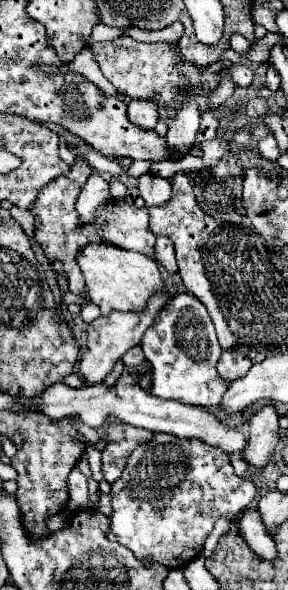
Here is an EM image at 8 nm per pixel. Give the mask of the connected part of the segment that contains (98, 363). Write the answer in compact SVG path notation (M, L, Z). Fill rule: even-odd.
M158 293L154 295L154 299L150 299L148 307L144 313L112 313L110 317L98 317L94 323L88 325L88 351L82 355L82 359L78 361L78 375L84 379L84 385L98 385L104 381L104 377L110 373L112 365L134 345L140 343L144 331L150 327L150 323L154 323L154 317L158 315L158 311L166 305L168 301L168 293Z

